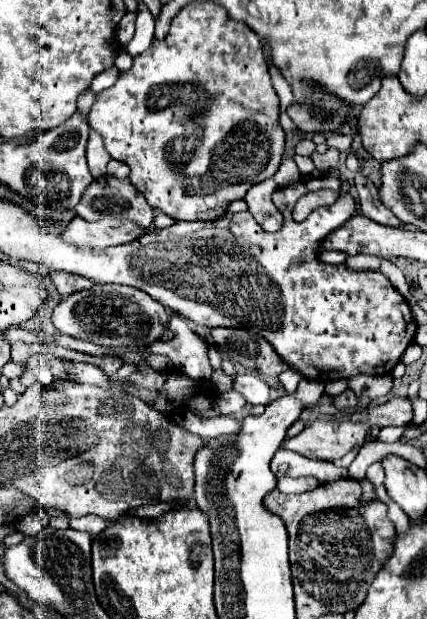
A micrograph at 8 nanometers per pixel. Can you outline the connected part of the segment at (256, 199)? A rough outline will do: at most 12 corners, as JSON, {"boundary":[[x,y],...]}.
{"boundary":[[273,179],[253,185],[245,195],[249,213],[267,233],[283,225],[271,201]]}

